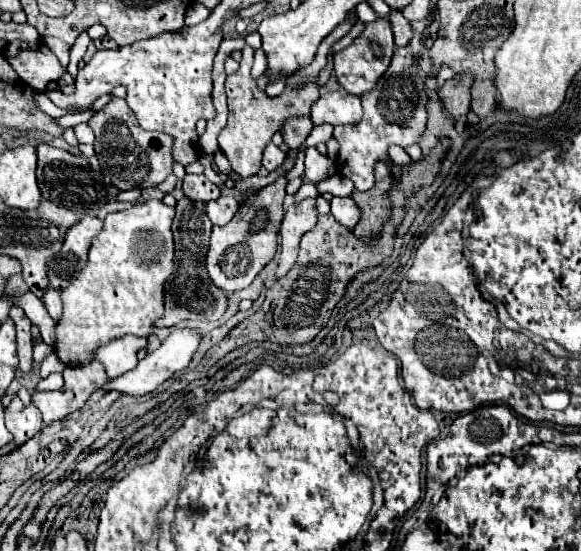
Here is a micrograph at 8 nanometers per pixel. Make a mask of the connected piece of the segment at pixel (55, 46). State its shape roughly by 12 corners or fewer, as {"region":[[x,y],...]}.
{"region":[[43,37],[42,42],[59,59],[66,70],[70,46],[54,37]]}

